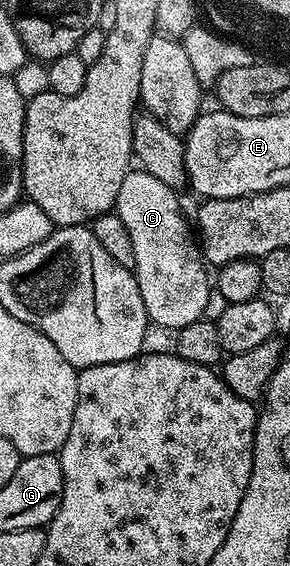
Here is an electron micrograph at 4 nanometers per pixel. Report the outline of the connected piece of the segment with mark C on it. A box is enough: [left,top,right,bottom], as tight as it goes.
[114,171,214,331]

